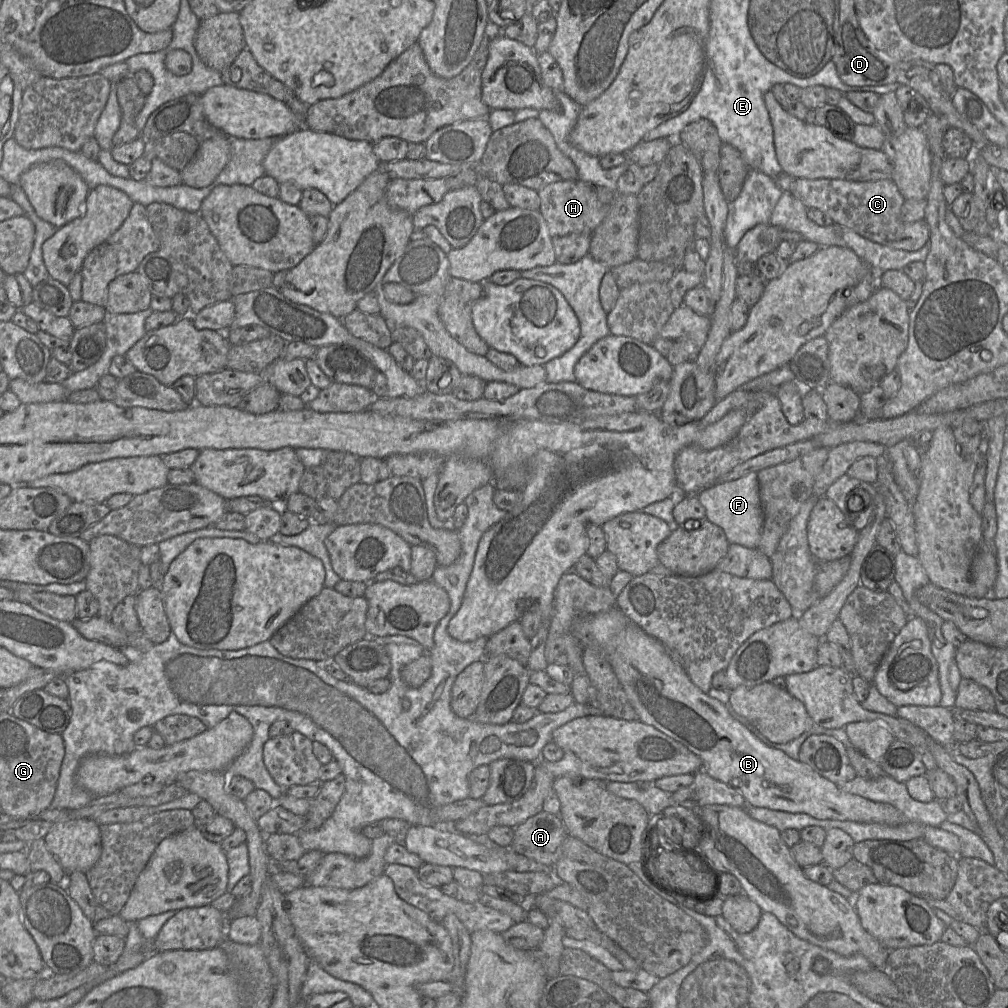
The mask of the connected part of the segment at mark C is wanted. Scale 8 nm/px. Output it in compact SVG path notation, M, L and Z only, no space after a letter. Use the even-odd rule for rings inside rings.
M794 178L788 192L808 209L825 212L834 223L850 228L872 242L894 249L917 251L929 241L930 229L925 219L912 223L902 221L901 208L905 198L891 179L859 182Z

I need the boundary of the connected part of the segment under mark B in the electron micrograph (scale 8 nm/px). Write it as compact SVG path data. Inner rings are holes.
M617 606L597 614L578 616L571 633L583 648L597 648L605 654L641 722L687 747L701 759L703 771L737 789L747 804L806 813L817 819L889 826L906 822L892 805L846 793L807 764L764 744L729 713L725 704L693 684L681 662Z

